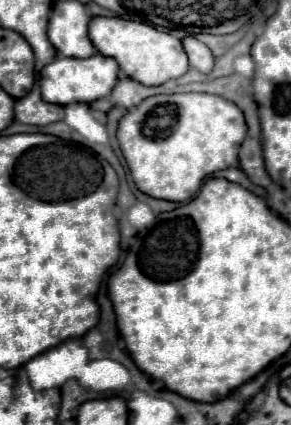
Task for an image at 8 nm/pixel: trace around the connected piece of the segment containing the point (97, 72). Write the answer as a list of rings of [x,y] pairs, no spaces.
[[[99,52],[83,60],[59,56],[57,60],[53,60],[41,70],[41,96],[45,102],[53,102],[53,104],[71,104],[71,102],[91,104],[93,100],[99,100],[111,94],[117,82],[117,74],[119,74],[117,62]]]

